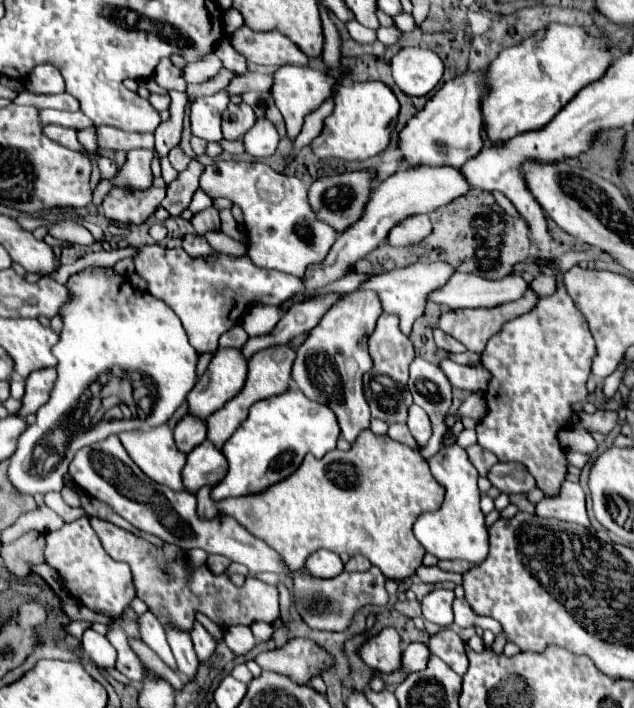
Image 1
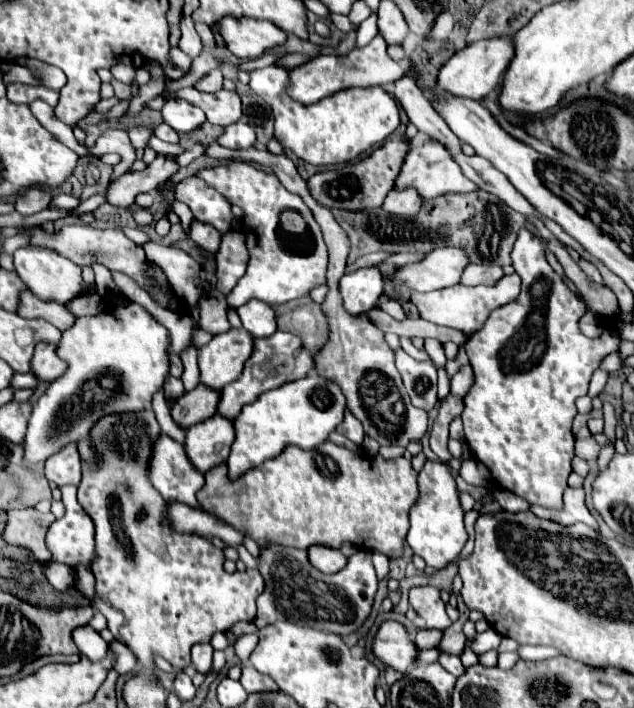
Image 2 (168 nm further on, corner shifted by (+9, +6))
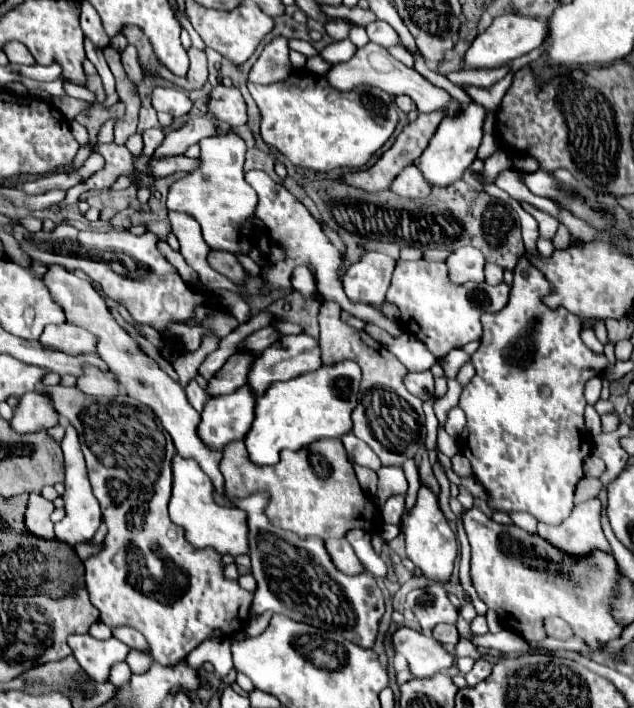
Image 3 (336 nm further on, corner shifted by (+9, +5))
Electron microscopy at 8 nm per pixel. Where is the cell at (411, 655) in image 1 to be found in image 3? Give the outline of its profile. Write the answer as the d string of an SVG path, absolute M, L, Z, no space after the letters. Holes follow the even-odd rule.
M439 624L439 626L435 626L433 636L435 636L441 644L451 644L451 648L459 642L459 632L457 632L455 624Z

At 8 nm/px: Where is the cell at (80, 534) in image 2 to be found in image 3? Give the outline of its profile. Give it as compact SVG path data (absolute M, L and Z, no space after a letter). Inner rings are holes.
M67 424L67 428L65 428L61 448L63 448L63 454L65 454L65 494L63 494L63 500L65 500L67 516L59 524L55 524L55 536L59 540L67 542L69 546L75 546L75 544L87 542L95 536L99 522L101 522L101 508L99 508L97 498L91 492L91 484L89 484L87 468L85 468L85 458L83 458L83 452L81 452L75 428L71 424Z

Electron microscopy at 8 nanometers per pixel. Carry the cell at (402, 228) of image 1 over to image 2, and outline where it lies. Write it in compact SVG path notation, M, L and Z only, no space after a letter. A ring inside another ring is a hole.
M405 189L405 191L389 191L385 197L383 209L391 215L405 215L405 217L415 217L421 209L421 197L417 195L415 189Z

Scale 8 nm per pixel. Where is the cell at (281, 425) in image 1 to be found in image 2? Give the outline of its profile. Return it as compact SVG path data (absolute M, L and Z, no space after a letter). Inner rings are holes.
M319 375L303 377L259 395L257 401L245 405L241 415L233 421L235 441L227 459L229 479L237 479L247 469L259 467L267 459L277 457L287 445L311 450L319 443L325 443L329 433L343 421L343 409L345 397L341 389Z

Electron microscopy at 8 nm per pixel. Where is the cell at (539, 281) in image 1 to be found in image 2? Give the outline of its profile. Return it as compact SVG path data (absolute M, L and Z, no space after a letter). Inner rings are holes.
M513 273L513 275L505 275L499 281L499 285L493 285L493 287L487 287L487 285L477 285L477 287L453 285L453 287L439 289L433 293L413 293L411 301L417 305L421 319L427 319L427 321L437 323L437 325L459 329L463 333L475 333L477 329L481 329L483 321L487 319L487 315L493 309L497 309L509 301L515 301L515 297L519 297L519 289L521 289L521 277L517 273Z

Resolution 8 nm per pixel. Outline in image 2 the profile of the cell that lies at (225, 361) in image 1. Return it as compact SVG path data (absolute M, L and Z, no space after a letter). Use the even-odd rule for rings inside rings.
M231 329L215 335L205 347L199 349L199 381L221 391L225 385L239 379L251 349L253 337L245 329Z

